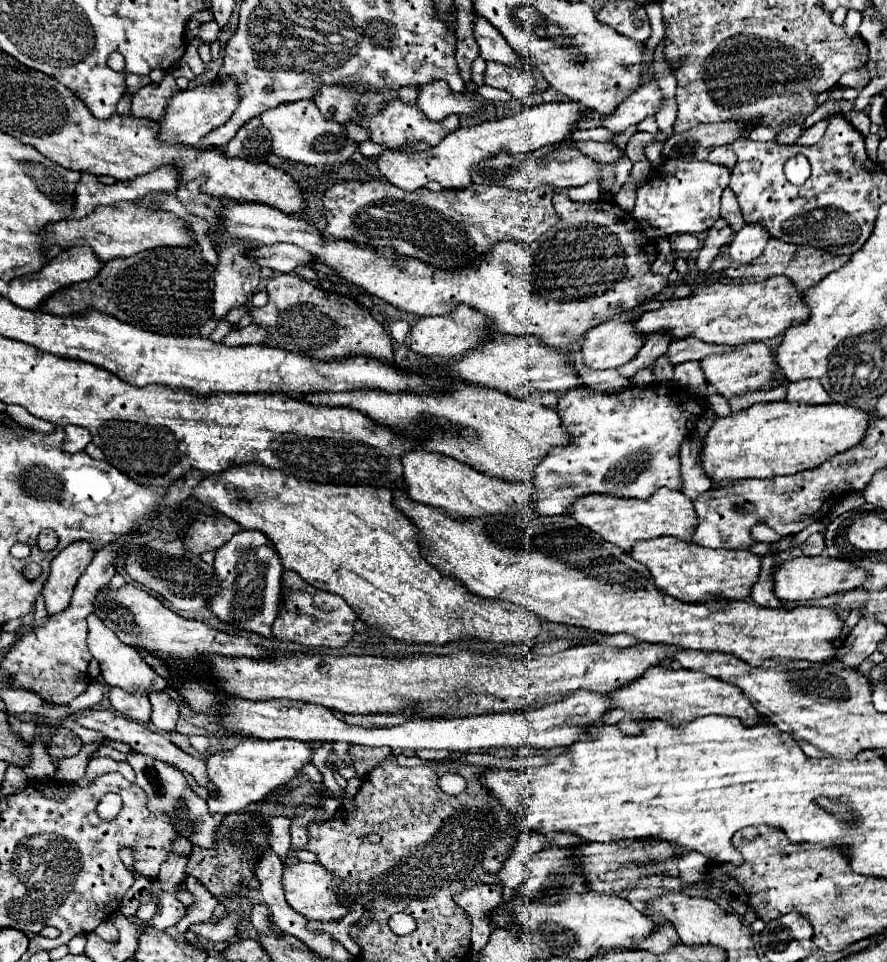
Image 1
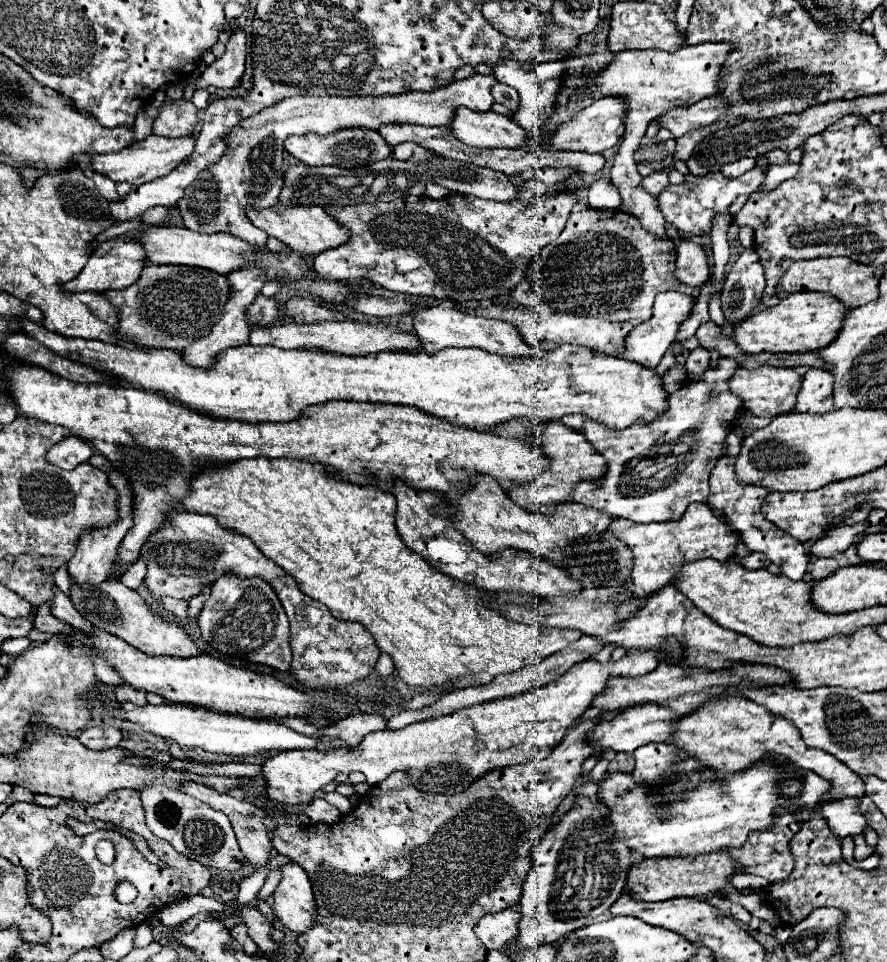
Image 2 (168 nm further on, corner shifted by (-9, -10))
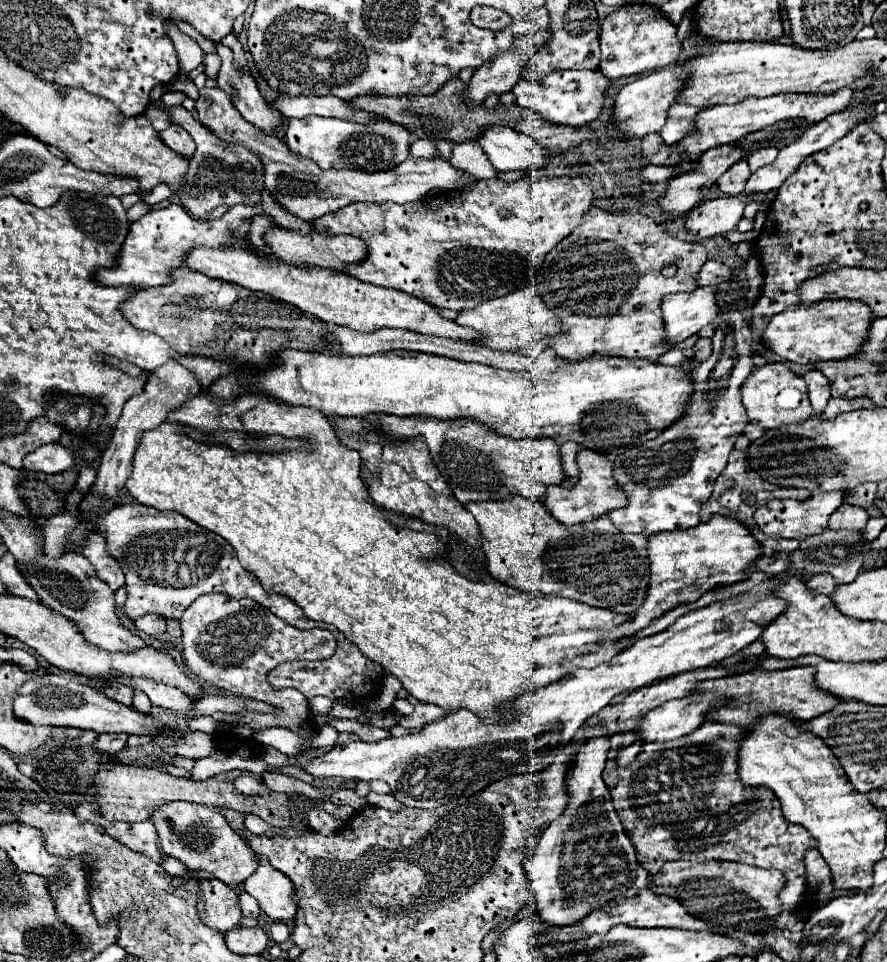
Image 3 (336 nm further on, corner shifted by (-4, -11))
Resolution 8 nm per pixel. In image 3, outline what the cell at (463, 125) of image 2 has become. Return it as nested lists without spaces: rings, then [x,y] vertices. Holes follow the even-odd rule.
[[[489,125],[475,141],[497,171],[537,171],[547,161],[547,153],[533,139],[511,127]]]

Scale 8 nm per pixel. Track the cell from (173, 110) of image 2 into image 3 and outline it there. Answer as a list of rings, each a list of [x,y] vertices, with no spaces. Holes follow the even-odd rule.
[[[173,123],[173,125],[169,125],[165,131],[161,131],[159,137],[161,137],[161,141],[163,141],[169,149],[173,149],[173,151],[185,155],[185,157],[191,157],[191,155],[195,153],[195,141],[193,141],[191,135],[189,135],[187,131],[183,131],[183,127],[179,127],[177,123]]]

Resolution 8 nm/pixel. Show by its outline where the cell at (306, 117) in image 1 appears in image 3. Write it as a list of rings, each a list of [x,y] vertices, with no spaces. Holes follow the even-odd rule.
[[[307,117],[289,119],[285,143],[299,157],[311,159],[321,169],[361,169],[361,171],[383,171],[403,163],[409,157],[407,147],[411,145],[411,133],[397,123],[351,123],[335,117]]]

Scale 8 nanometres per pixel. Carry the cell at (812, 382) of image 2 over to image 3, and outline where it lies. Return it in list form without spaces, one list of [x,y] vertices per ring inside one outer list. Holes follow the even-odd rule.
[[[815,369],[807,371],[803,375],[805,383],[807,383],[807,391],[809,391],[809,399],[811,399],[811,405],[813,405],[813,411],[815,415],[821,415],[827,401],[831,399],[831,383],[827,381],[827,377]]]

